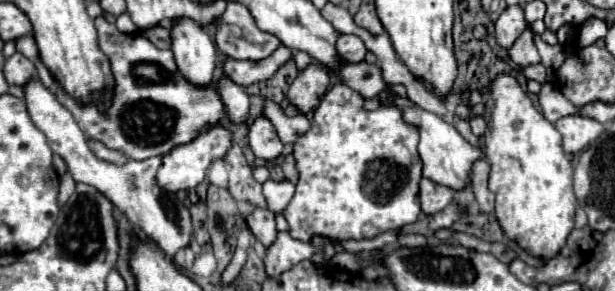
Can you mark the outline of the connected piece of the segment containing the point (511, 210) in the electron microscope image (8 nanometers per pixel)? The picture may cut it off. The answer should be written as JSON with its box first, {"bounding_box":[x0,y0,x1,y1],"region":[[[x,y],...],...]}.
{"bounding_box":[484,73,576,259],"region":[[[498,73],[486,89],[488,99],[484,105],[484,153],[490,165],[490,191],[496,195],[496,219],[504,235],[514,239],[524,251],[540,259],[550,259],[564,247],[566,237],[574,229],[576,209],[576,197],[572,191],[572,163],[562,151],[562,135],[554,123],[544,119],[544,115],[536,109],[532,97],[526,93],[526,89],[520,87],[516,77]]]}

